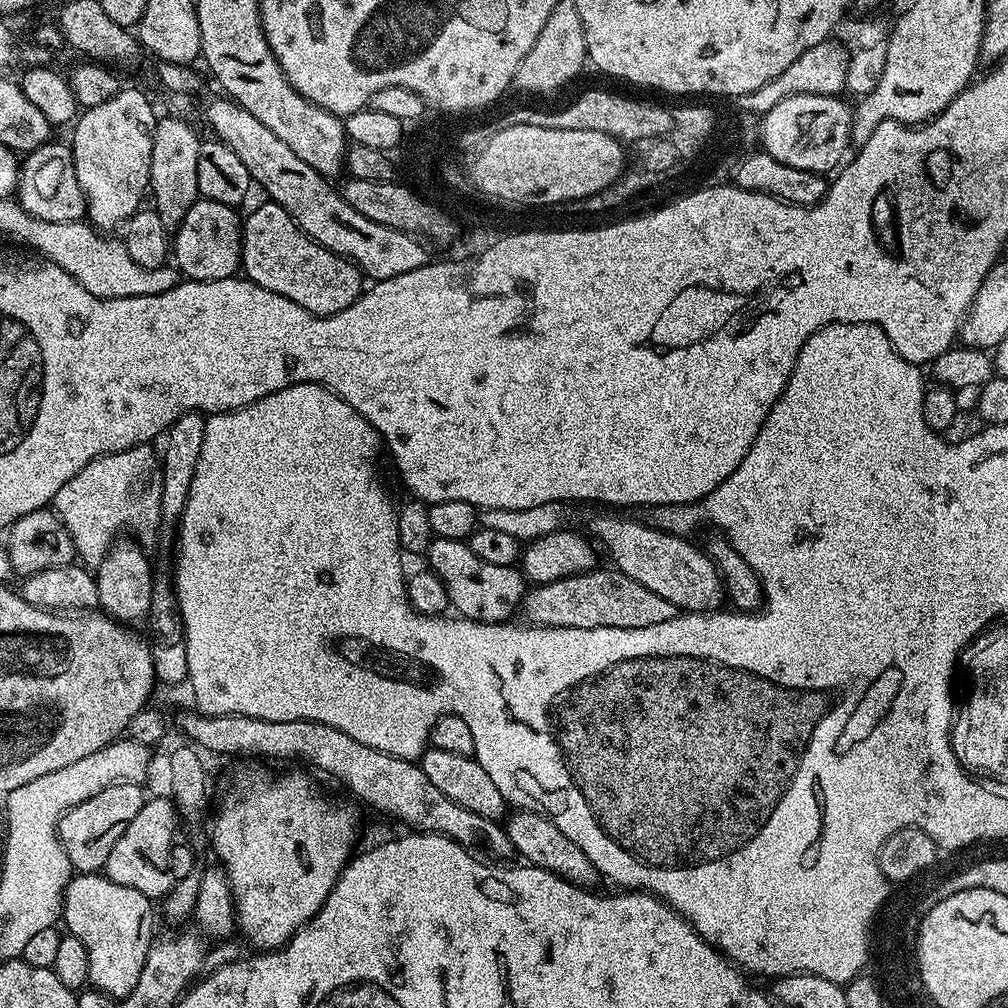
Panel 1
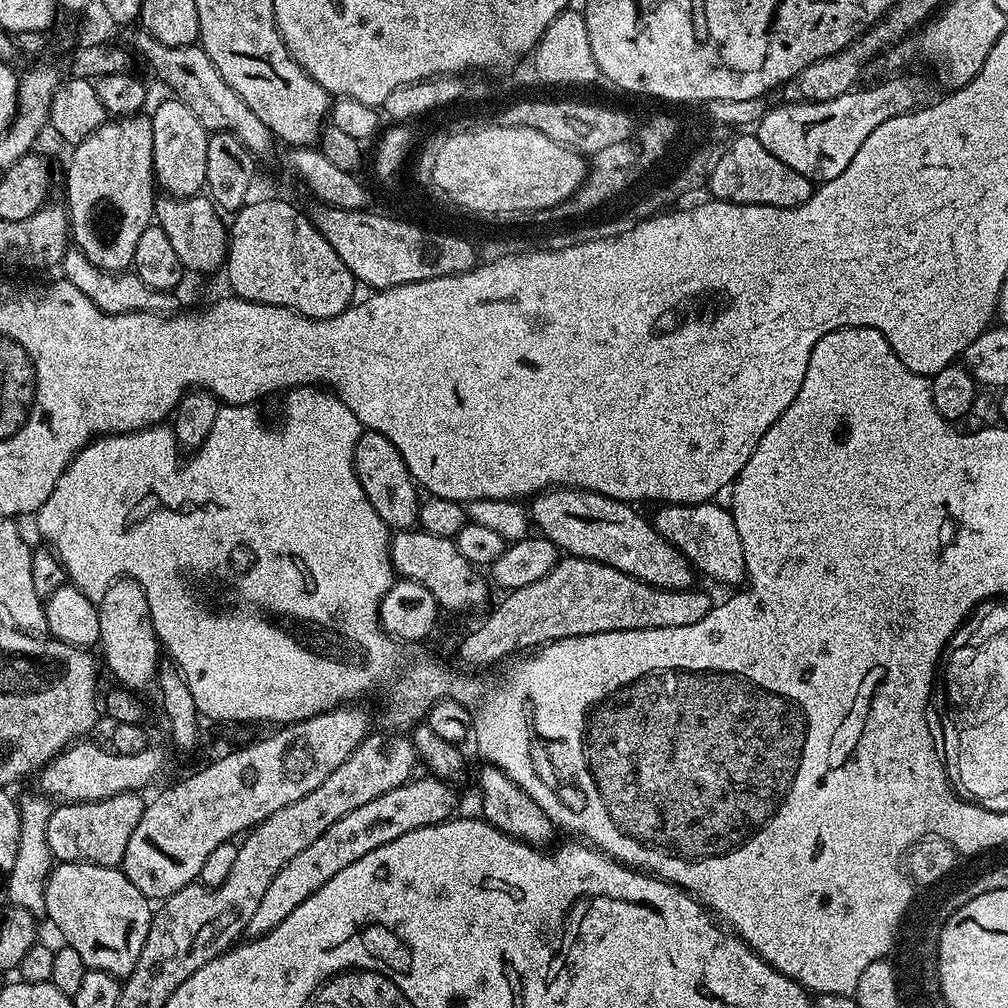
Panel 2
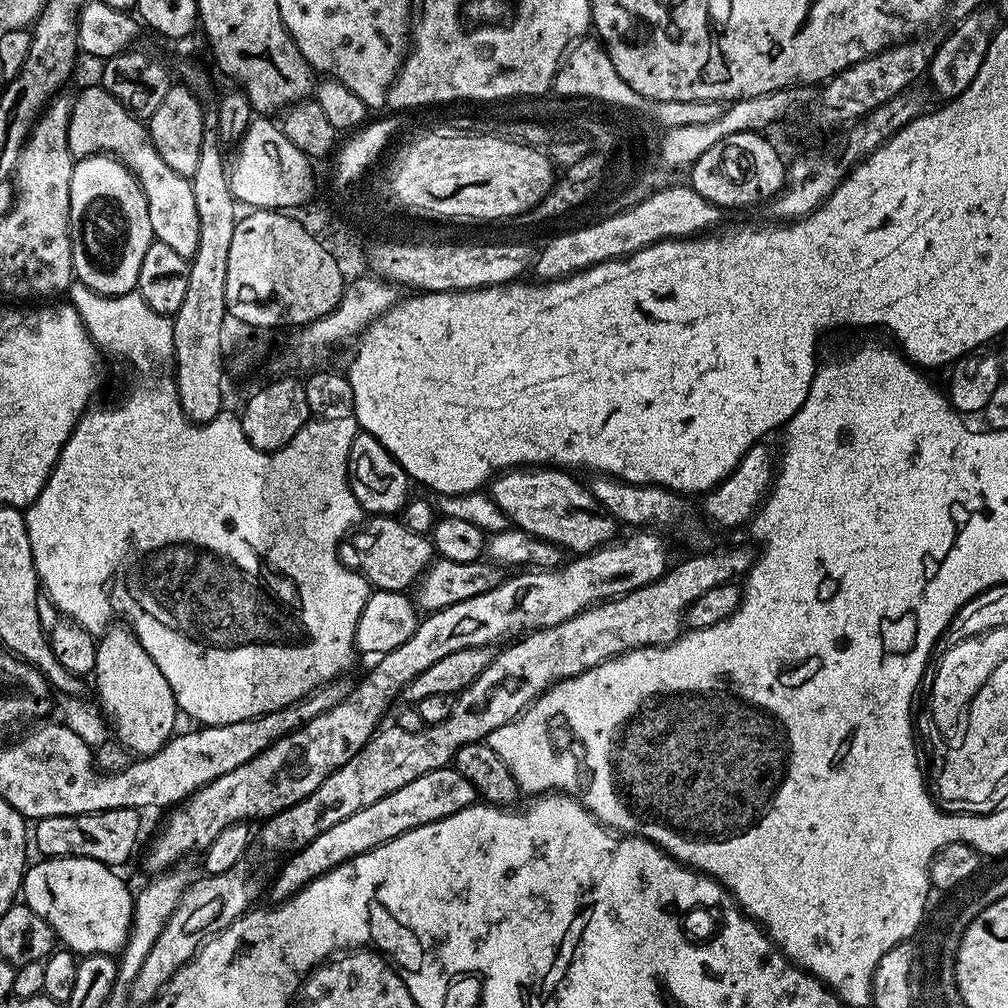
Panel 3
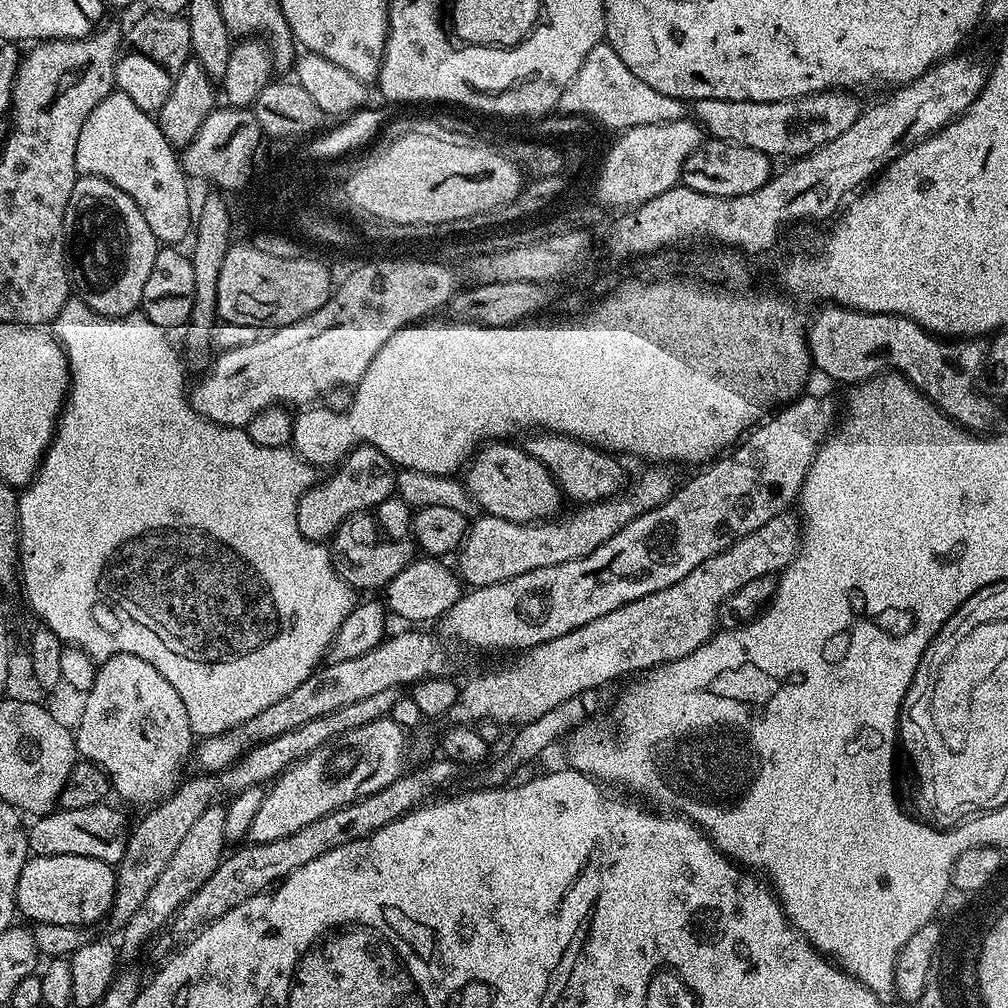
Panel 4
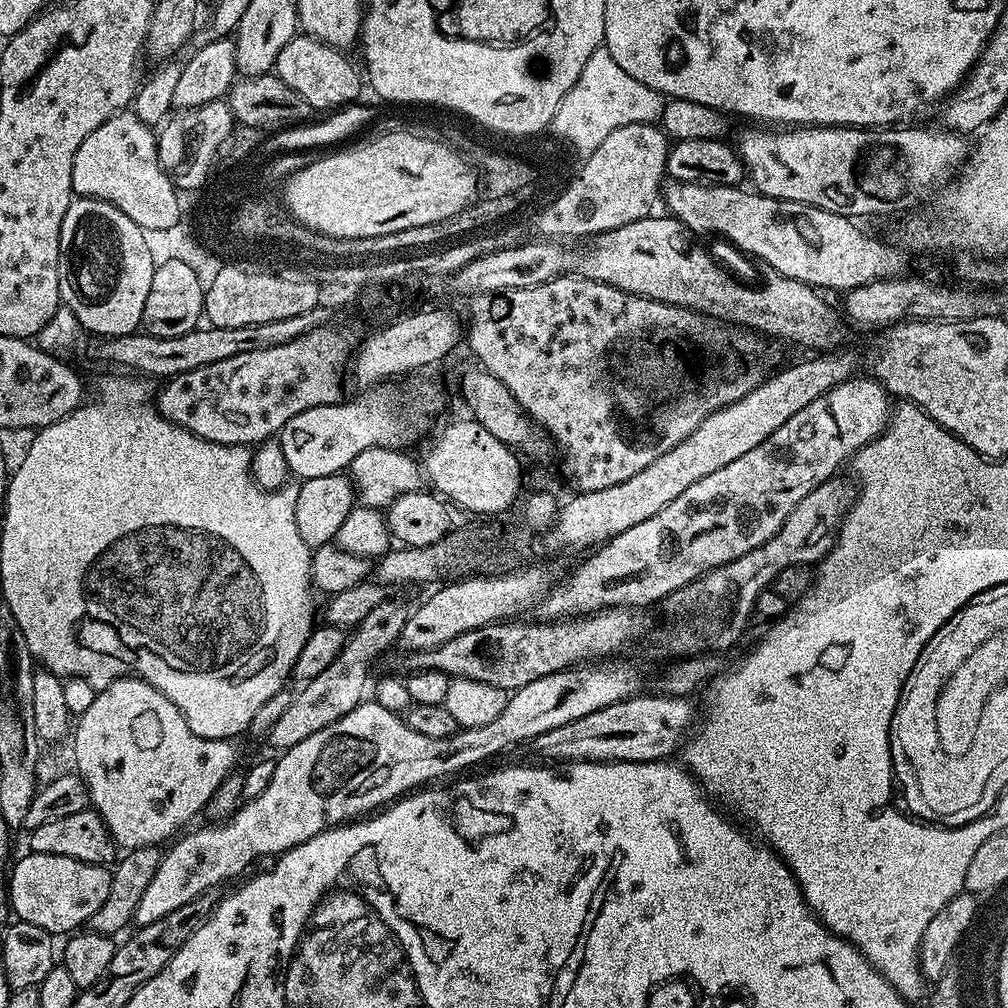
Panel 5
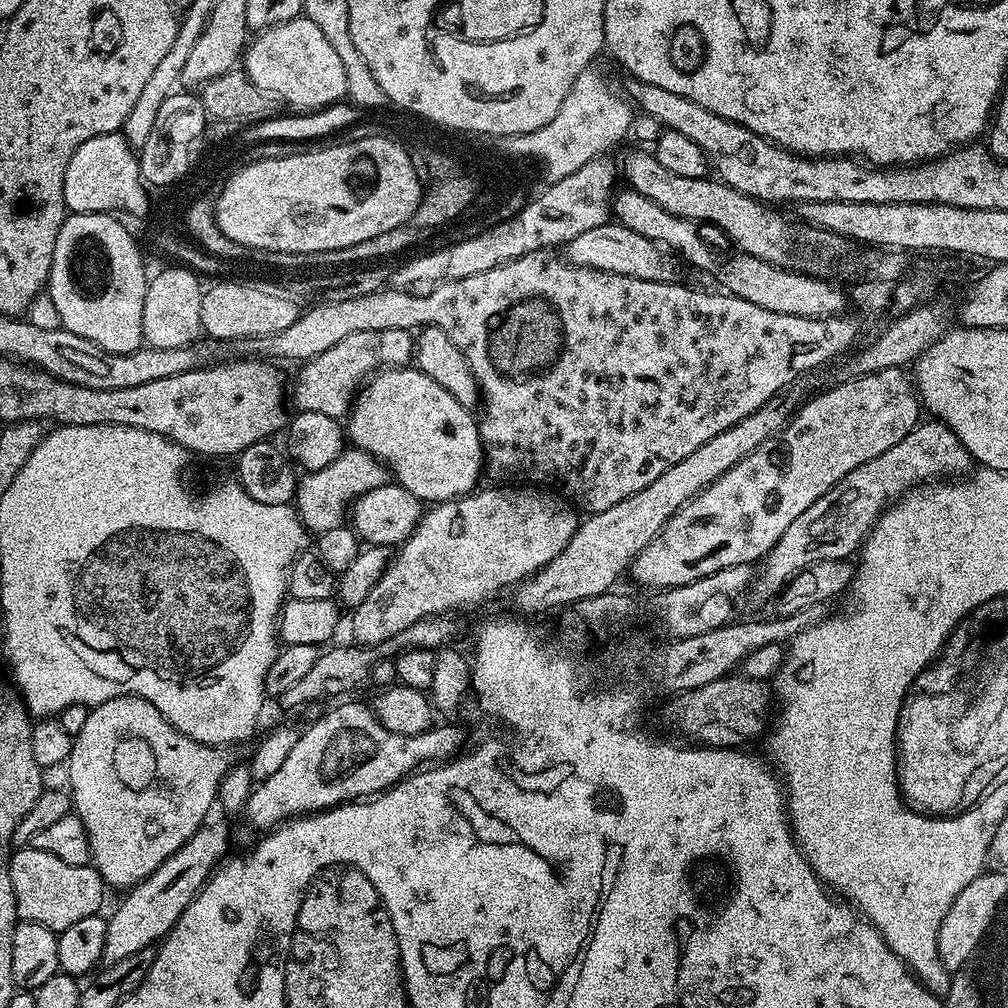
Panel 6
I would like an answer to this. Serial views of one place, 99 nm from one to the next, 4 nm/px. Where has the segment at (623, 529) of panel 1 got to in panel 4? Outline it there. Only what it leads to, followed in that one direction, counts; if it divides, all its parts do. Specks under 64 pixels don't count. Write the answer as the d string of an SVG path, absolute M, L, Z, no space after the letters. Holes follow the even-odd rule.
M489 442L473 455L466 468L467 492L487 515L506 518L506 522L535 524L553 519L561 511L559 486L542 462L535 460L523 447L516 445L515 448L512 444L515 443Z

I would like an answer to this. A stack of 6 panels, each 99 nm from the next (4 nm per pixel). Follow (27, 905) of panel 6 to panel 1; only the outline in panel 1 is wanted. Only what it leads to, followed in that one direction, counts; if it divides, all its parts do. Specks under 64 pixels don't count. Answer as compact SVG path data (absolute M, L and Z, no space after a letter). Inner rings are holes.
M76 874L64 891L62 924L67 935L78 938L86 946L86 958L90 958L88 984L95 991L105 992L120 1001L138 982L142 966L146 966L146 954L154 939L152 933L153 901L130 886L118 886L103 874Z

